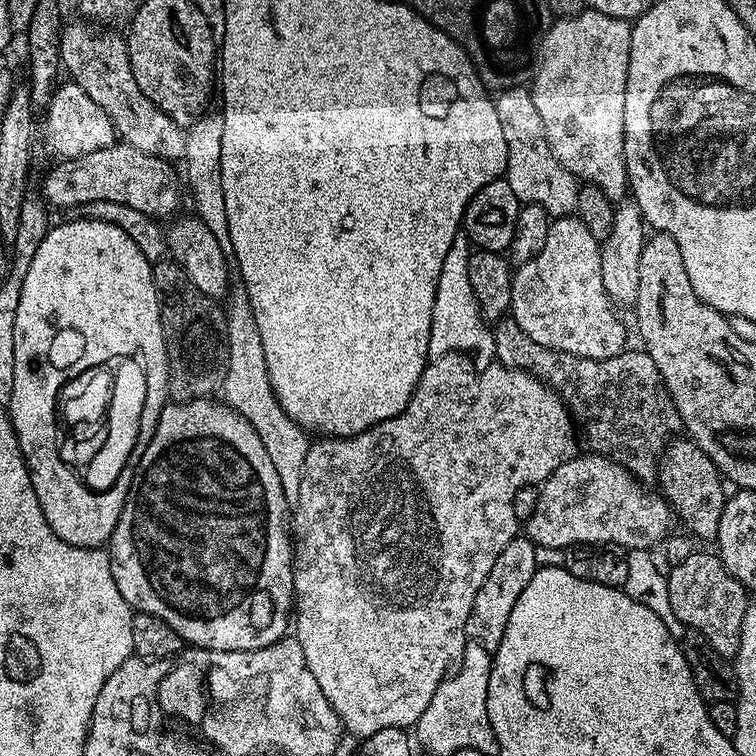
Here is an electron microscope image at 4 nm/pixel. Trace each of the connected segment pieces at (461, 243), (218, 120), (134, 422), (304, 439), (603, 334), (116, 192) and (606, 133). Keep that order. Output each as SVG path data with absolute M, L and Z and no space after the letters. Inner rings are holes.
M457 234L450 246L450 251L446 253L446 262L442 262L442 274L438 274L438 290L434 294L429 357L435 358L458 352L471 354L477 361L484 360L480 362L488 362L493 359L496 351L492 341L493 329L489 327L484 315L480 312L474 294L474 286L470 286L470 258L473 251L473 245L467 235Z
M219 111L212 112L209 116L202 116L189 123L184 133L184 137L186 138L186 154L184 155L182 164L183 167L188 167L186 188L187 191L188 188L192 191L192 204L196 207L195 215L212 231L214 238L218 238L220 245L228 250L231 249L232 243L230 242L228 223L226 222L226 198L222 198L222 170L220 169L220 163L222 162L222 122L224 118Z
M83 219L72 220L69 224L60 224L57 228L56 225L49 227L48 233L45 234L41 244L38 246L37 254L35 254L33 261L30 262L25 282L22 284L17 317L14 321L14 392L10 405L10 415L12 425L16 431L16 437L20 443L20 449L24 455L24 465L28 467L28 473L32 479L32 489L42 506L42 514L46 518L50 530L54 530L54 534L58 534L58 538L62 538L67 544L73 544L79 548L98 548L109 543L112 531L118 526L119 516L123 512L125 502L127 502L128 492L132 489L132 481L135 478L136 468L139 466L142 454L154 434L156 423L160 417L160 411L163 410L166 401L169 399L168 355L166 354L166 342L164 341L164 331L162 330L162 322L160 321L160 299L156 293L154 278L152 277L153 264L148 261L146 254L142 254L142 250L138 250L136 243L124 231L118 230L118 226L102 222L101 220ZM144 364L148 364L148 384L150 384L150 388L144 386L144 382L142 382L144 378L140 376L140 372L144 372ZM92 376L118 376L118 384L116 384L116 392L114 392L114 400L112 400L112 412L110 412L110 426L116 428L116 430L120 430L120 428L134 430L136 428L134 446L132 446L134 450L132 450L132 454L126 460L126 468L130 468L130 470L122 472L120 482L116 484L116 488L110 494L104 494L104 490L110 490L110 488L96 488L96 486L90 486L90 482L86 482L86 486L80 488L76 484L76 480L70 476L70 472L60 464L60 460L58 460L58 456L54 452L54 442L52 442L52 436L54 436L54 428L52 428L52 398L54 398L54 394L62 386L70 386L70 378L92 378Z
M229 291L226 297L226 315L230 362L222 389L223 403L230 405L235 412L242 414L242 418L246 418L246 422L250 422L250 426L254 426L258 438L262 438L262 446L266 446L266 454L270 454L270 462L274 462L274 470L278 470L278 482L282 482L285 497L294 498L298 494L304 473L304 459L310 443L309 433L298 427L288 417L286 410L282 410L270 386L266 358L262 354L262 338L258 335L258 326L254 322L247 292Z
M576 214L555 217L550 226L550 235L552 256L530 258L530 262L519 265L512 273L511 319L516 320L534 342L550 350L579 356L582 360L605 360L620 355L625 351L628 332L616 313L619 311L609 298L606 286L602 286L602 244L590 234Z
M117 142L111 148L103 148L102 150L82 156L79 160L73 160L67 165L68 169L56 168L44 180L44 190L42 196L45 201L54 209L56 208L76 208L87 206L98 202L118 202L122 206L134 206L134 210L142 210L142 214L153 218L161 218L160 216L175 217L176 211L180 208L180 188L182 192L182 180L176 177L176 172L169 161L151 156L150 154L142 154L142 150L137 148L129 148L123 142Z
M591 10L557 19L555 23L544 36L544 45L540 48L544 57L538 60L530 84L534 107L542 118L546 138L561 166L570 170L577 181L602 190L602 194L611 202L623 201L630 192L624 157L624 115L632 24L622 18Z

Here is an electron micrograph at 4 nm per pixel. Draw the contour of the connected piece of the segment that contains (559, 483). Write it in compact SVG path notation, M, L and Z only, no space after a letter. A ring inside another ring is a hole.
M577 454L572 459L560 464L548 475L547 480L539 485L538 502L534 514L526 522L526 535L538 547L558 547L566 549L571 544L616 544L619 548L655 549L655 544L663 545L666 537L673 531L674 513L663 495L655 491L647 492L645 485L627 472L618 462L609 456L595 454Z

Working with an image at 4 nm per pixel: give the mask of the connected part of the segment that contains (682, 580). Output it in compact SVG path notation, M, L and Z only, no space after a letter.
M693 551L686 560L673 565L667 573L670 606L687 629L695 630L707 639L723 657L733 659L740 645L742 618L748 608L747 588L725 568L719 555Z

